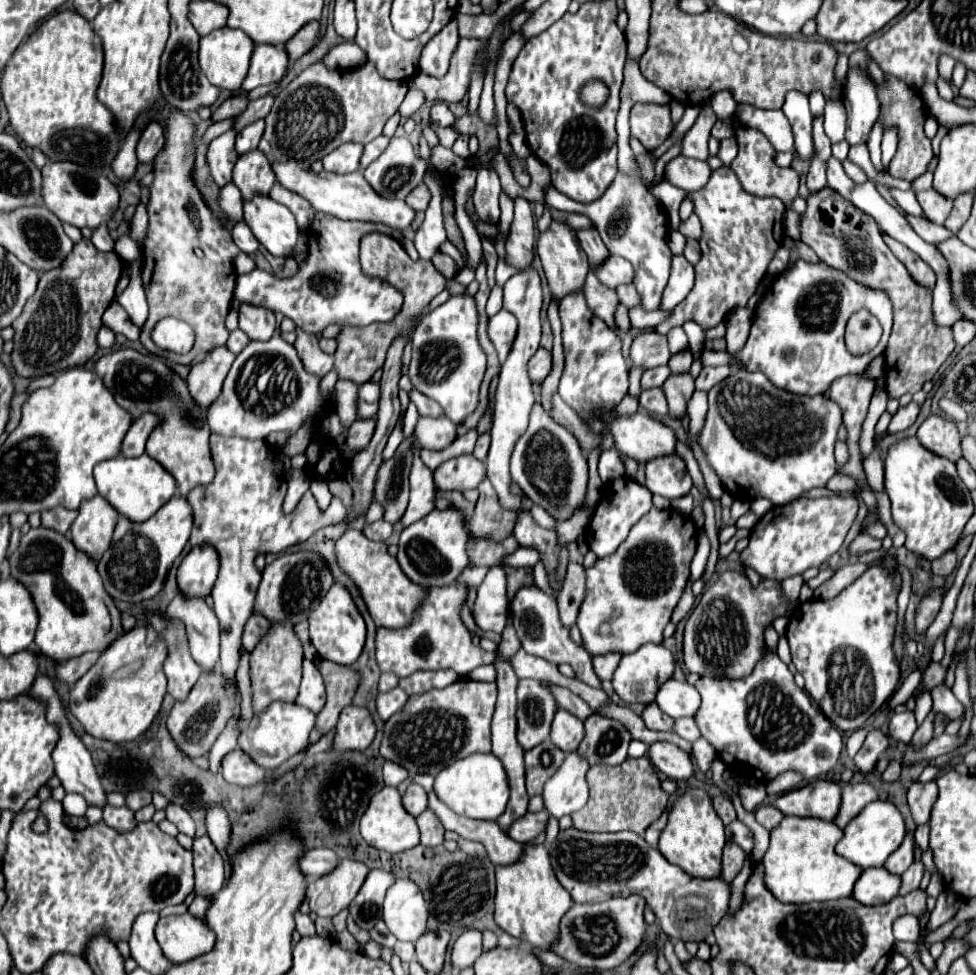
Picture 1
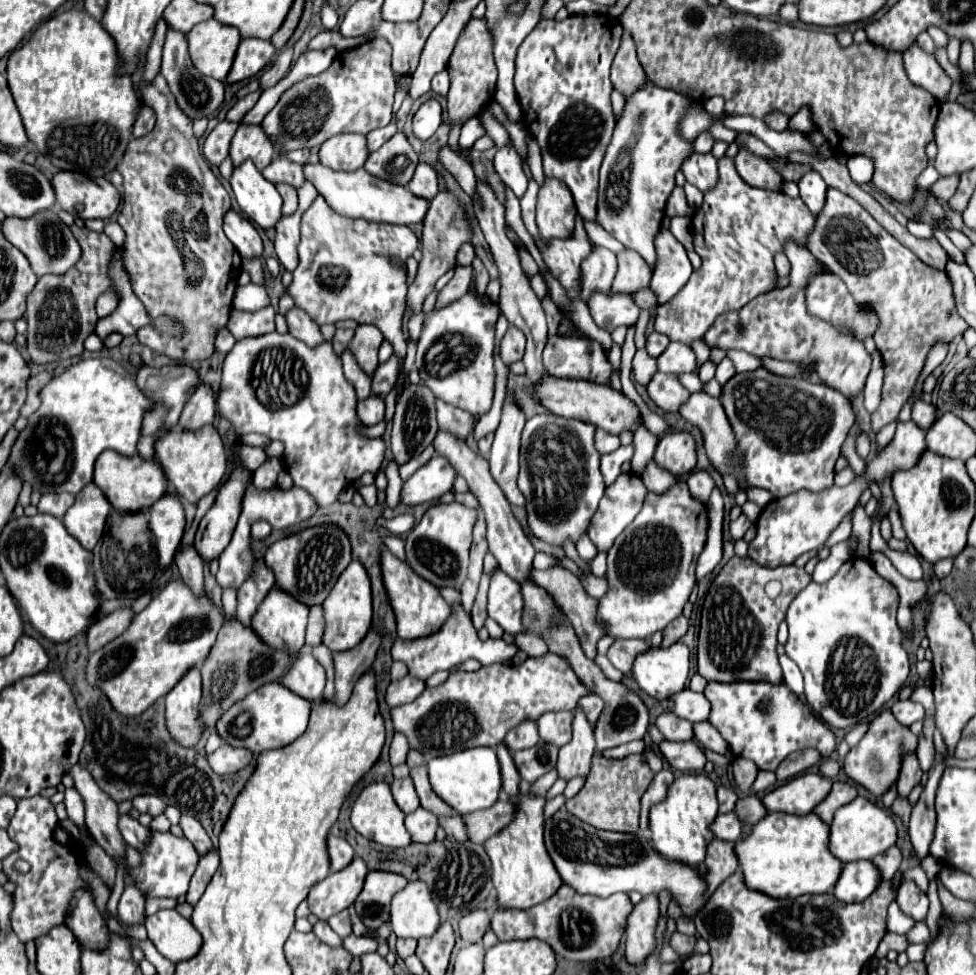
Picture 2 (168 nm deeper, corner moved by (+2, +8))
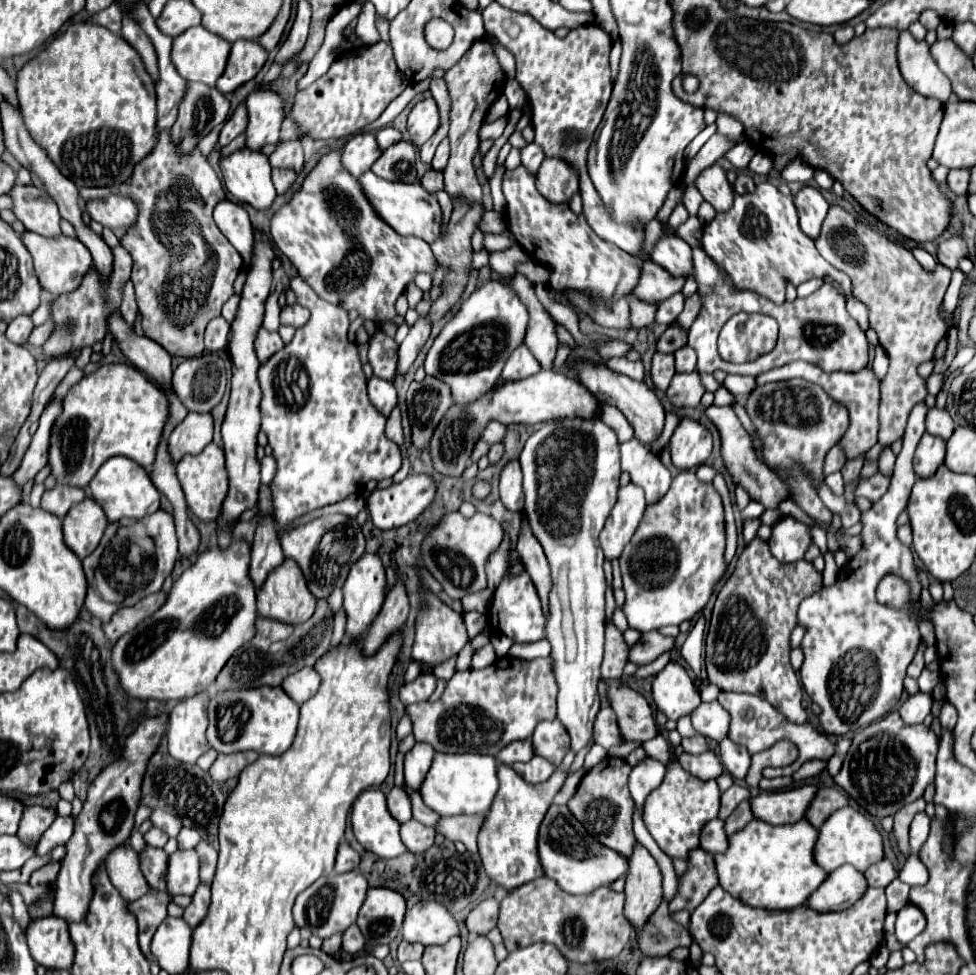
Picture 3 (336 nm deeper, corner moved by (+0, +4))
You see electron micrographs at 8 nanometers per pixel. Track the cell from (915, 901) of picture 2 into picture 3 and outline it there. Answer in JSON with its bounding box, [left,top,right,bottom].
[896,903,926,945]

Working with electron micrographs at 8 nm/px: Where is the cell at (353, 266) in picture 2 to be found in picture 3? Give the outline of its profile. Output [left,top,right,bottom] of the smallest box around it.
[270,149,438,325]

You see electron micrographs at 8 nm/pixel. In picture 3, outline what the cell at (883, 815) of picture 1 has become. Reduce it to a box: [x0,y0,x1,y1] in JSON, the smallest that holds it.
[814,807,884,873]

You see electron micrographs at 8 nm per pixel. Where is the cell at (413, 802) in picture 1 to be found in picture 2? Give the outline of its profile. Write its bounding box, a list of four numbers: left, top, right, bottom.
[392,777,420,813]

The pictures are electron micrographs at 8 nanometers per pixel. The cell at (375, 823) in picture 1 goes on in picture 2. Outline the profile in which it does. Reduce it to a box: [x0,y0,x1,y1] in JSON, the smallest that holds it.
[350,783,410,847]

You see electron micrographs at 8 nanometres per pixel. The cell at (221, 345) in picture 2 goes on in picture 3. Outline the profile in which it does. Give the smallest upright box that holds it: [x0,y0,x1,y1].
[206,317,230,351]

